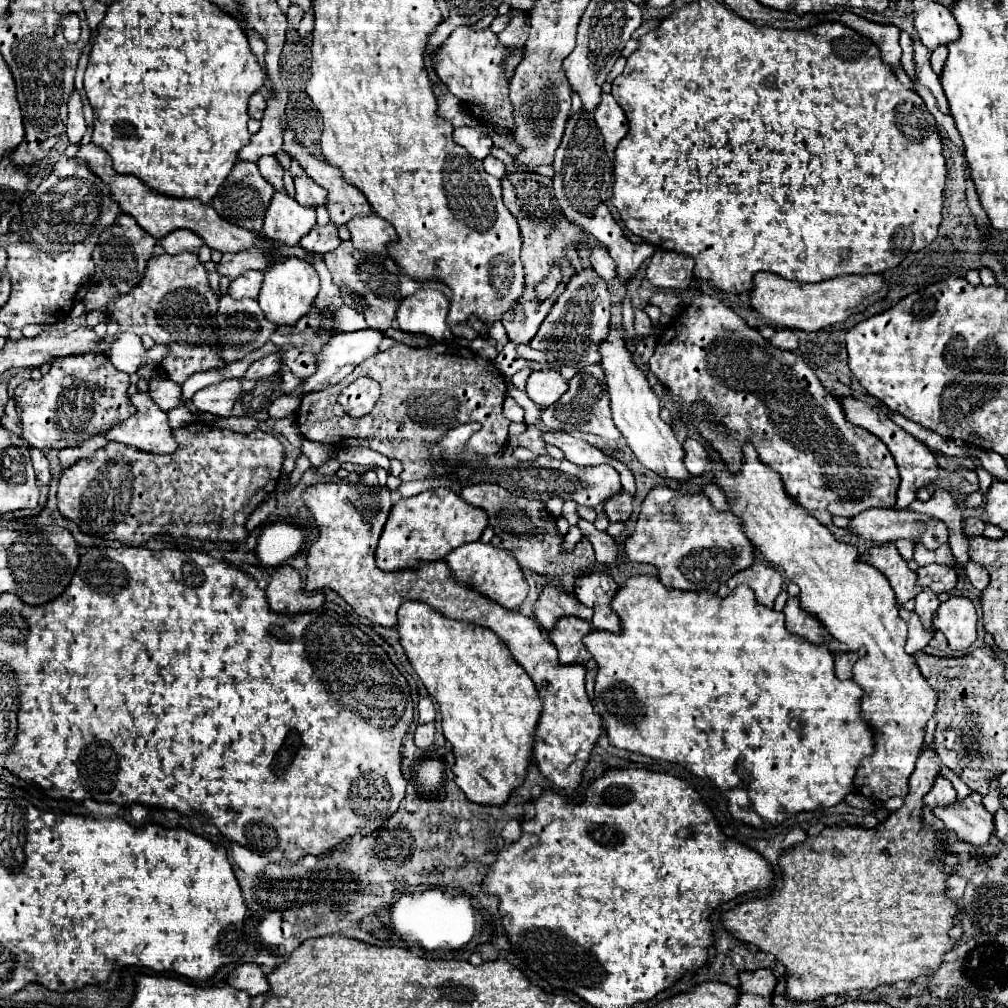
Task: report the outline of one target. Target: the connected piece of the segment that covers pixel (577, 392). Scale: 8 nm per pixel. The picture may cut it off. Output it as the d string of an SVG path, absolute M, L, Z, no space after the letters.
M588 365L580 369L570 381L568 391L554 405L542 411L542 423L548 431L566 431L566 433L594 433L604 437L606 441L616 441L622 433L612 425L610 409L608 409L608 389L604 385L604 373L598 365Z

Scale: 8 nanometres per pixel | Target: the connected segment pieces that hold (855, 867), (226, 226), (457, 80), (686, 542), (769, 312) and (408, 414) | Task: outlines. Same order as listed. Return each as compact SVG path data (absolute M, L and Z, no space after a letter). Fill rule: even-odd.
M930 743L928 747L924 747L920 759L916 761L916 769L914 769L914 773L910 777L910 793L904 799L904 805L898 811L890 813L890 817L884 823L876 825L874 829L850 827L850 825L848 827L838 827L838 825L834 825L834 827L826 827L816 837L808 835L806 841L792 845L790 849L786 849L778 857L778 867L782 871L782 887L776 893L772 893L770 897L750 899L750 901L738 903L730 911L722 913L722 925L724 925L724 929L730 935L734 935L738 941L742 941L746 945L756 947L762 953L772 953L776 957L776 961L786 967L786 981L788 981L786 983L786 999L788 1001L814 1001L814 999L820 999L820 997L830 995L830 993L844 995L848 991L876 989L878 985L890 985L890 983L900 981L900 979L914 981L916 977L920 977L924 973L926 967L938 969L940 963L942 963L942 955L952 949L952 939L948 937L948 929L954 927L952 917L958 913L958 905L944 897L944 889L946 889L946 881L944 879L948 877L948 873L942 869L944 849L938 845L940 843L940 835L934 833L928 825L924 825L922 817L920 817L922 815L922 799L932 789L932 785L934 785L938 775L940 775L940 757L936 755L934 745Z
M82 145L78 155L78 159L84 159L90 163L90 169L110 185L112 189L112 197L116 197L116 201L120 203L120 209L128 215L132 215L138 225L150 233L152 237L156 239L162 239L166 237L168 233L176 231L176 229L190 229L194 233L198 233L204 243L210 247L210 249L218 249L222 253L236 253L240 249L246 249L246 247L252 247L252 245L258 245L258 233L250 233L238 225L232 225L228 221L224 221L214 209L212 205L204 205L200 203L198 199L176 199L176 197L168 197L168 195L162 195L162 193L156 193L152 191L148 185L144 185L140 179L132 177L132 175L118 175L114 169L112 169L112 161L110 157L104 153L104 149L96 147L96 145Z
M462 25L450 33L450 37L432 55L438 77L448 85L450 93L464 101L480 121L492 121L504 129L514 129L512 103L508 97L508 77L518 61L506 61L510 51L498 43L496 33L490 27L476 31L470 25Z
M664 485L654 487L642 501L636 531L624 543L628 561L658 567L660 581L680 591L712 591L754 563L754 545L744 535L734 513L718 511L704 493L682 493Z
M760 271L754 275L754 287L750 291L750 305L762 317L770 319L776 327L800 329L800 331L818 331L838 321L844 321L850 313L864 311L872 301L882 297L888 285L880 275L840 275L834 279L818 283L800 283L784 279L776 273Z
M396 343L388 351L376 353L362 361L338 385L332 385L324 391L306 393L298 411L298 429L310 441L334 447L342 447L342 443L352 441L356 445L368 445L390 459L400 459L404 465L400 479L414 481L430 475L444 475L458 467L458 463L450 463L448 459L446 463L444 459L442 463L434 463L432 459L432 445L440 441L440 435L444 437L458 423L482 423L482 435L476 435L466 443L470 451L482 457L502 453L506 449L510 425L510 421L502 415L504 397L506 383L502 373L494 363L484 361L474 351L456 343L434 343L432 347L424 349ZM360 375L376 379L382 387L382 395L378 397L374 411L370 411L366 417L354 419L342 411L336 397L342 387Z

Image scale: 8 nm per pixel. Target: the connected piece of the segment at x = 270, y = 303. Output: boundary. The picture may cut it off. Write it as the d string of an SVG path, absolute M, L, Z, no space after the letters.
M288 257L286 261L282 259L282 261L272 263L264 271L258 303L264 315L268 317L268 321L276 325L294 325L302 315L310 311L310 305L314 303L318 291L320 291L320 277L316 269L308 261L302 261L300 257Z

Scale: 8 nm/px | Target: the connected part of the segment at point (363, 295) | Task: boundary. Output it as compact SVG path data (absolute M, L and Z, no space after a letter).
M342 241L342 245L330 253L326 253L326 265L332 273L334 283L340 289L350 289L352 293L358 295L358 301L364 301L362 305L362 315L368 323L368 327L372 329L380 329L386 331L392 327L392 321L396 319L396 311L398 305L412 293L416 293L418 289L440 289L448 299L452 297L452 291L448 285L438 283L438 281L416 281L410 275L402 273L398 269L398 265L382 255L374 255L374 253L364 253L354 249L352 241Z

